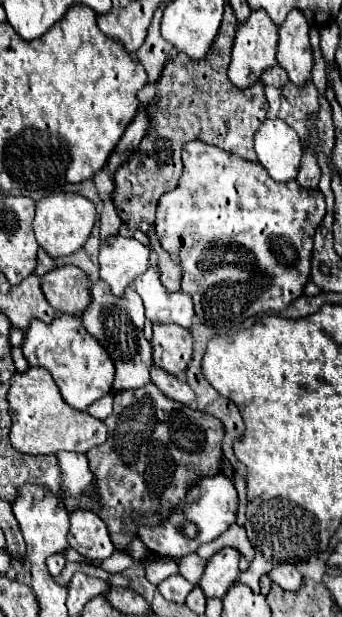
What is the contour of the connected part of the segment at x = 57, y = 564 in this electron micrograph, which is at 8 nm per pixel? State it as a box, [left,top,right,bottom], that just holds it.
[46,551,66,575]

